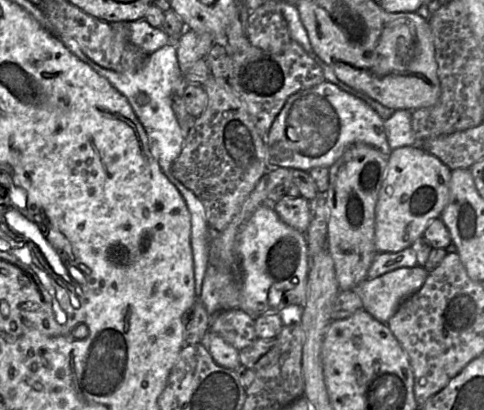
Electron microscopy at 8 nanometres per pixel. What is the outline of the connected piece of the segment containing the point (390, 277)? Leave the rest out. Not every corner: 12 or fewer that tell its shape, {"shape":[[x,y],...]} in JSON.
{"shape":[[423,266],[365,279],[352,290],[363,309],[387,324],[422,287]]}

